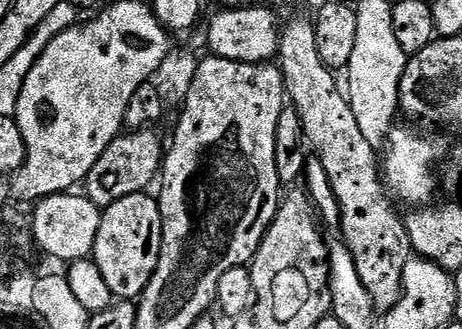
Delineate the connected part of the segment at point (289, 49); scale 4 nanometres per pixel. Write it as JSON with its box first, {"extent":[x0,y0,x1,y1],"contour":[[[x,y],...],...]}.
{"extent":[277,18,411,311],"contour":[[[293,18],[280,27],[277,58],[288,101],[303,120],[305,141],[312,153],[317,153],[321,170],[337,197],[341,209],[340,237],[349,245],[351,256],[355,256],[355,268],[363,279],[363,288],[371,292],[374,305],[378,311],[389,311],[400,300],[404,265],[411,257],[411,249],[405,219],[397,215],[398,207],[383,181],[378,151],[362,135],[346,91],[340,85],[337,87],[338,75],[323,64],[317,28],[310,19],[308,22],[305,18]]]}

